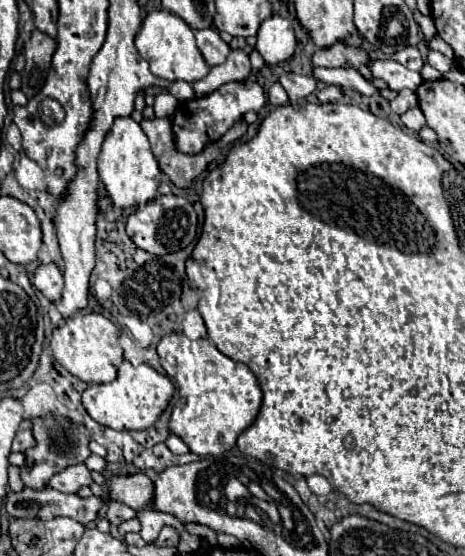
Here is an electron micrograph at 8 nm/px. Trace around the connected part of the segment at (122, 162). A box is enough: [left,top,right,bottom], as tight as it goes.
[97,116,161,208]

